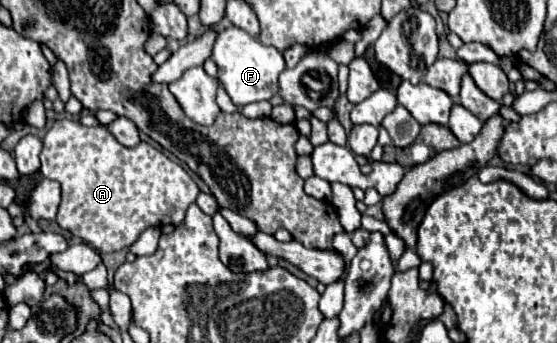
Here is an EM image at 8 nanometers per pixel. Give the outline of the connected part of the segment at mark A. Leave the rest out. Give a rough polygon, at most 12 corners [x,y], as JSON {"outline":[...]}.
{"outline":[[58,119],[40,173],[100,253],[180,225],[200,193],[148,143]]}

